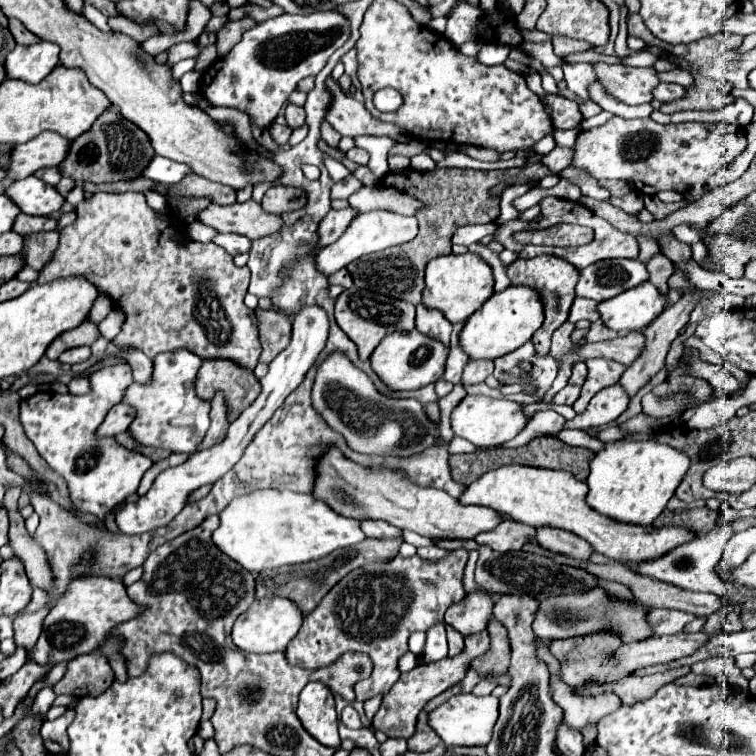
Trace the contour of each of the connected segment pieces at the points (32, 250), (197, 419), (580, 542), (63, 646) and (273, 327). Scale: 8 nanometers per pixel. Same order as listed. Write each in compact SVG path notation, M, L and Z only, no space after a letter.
M43 231L43 233L27 235L25 237L25 253L29 255L29 259L25 259L25 265L39 271L47 263L49 255L55 251L57 239L59 239L57 231Z
M177 349L171 353L159 353L153 361L153 375L147 383L133 381L123 395L123 403L135 409L135 417L129 425L129 435L147 447L169 449L171 453L193 455L201 445L211 419L211 403L199 399L195 393L195 379L201 367L201 357L187 349Z
M553 527L537 529L537 543L551 553L567 555L569 559L577 561L589 561L593 555L593 547L585 539L563 529L553 529Z
M83 577L69 585L67 593L55 603L43 623L39 641L29 651L29 659L37 665L57 665L71 661L73 657L93 653L109 637L115 625L135 619L143 613L143 605L137 605L127 597L123 581L111 577Z
M255 309L259 321L259 341L261 341L261 359L259 361L273 361L291 341L291 319L279 313L277 309Z

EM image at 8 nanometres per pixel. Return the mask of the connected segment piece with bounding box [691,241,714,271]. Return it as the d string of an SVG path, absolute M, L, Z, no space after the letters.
M701 241L699 243L695 243L695 245L691 245L691 249L693 249L693 259L703 267L703 269L713 271L714 269L707 264L707 255L708 250Z

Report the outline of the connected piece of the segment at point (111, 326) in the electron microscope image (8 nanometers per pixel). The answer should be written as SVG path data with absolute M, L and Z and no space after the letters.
M113 309L101 323L99 323L99 329L103 333L105 339L113 339L115 335L119 335L123 327L123 313L119 313L119 309Z

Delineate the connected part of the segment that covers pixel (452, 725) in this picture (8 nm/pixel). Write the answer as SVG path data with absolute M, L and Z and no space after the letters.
M463 693L451 697L447 703L431 711L429 723L437 731L437 735L443 739L445 745L487 745L491 741L491 733L499 715L499 699L493 695L477 697L473 693Z

